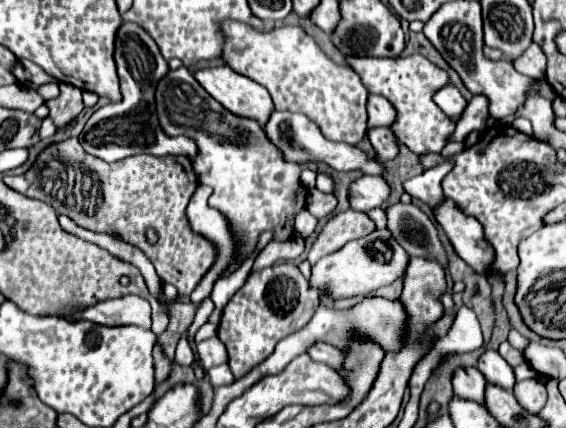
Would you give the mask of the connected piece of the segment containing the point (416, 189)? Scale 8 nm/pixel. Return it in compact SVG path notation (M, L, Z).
M449 163L431 167L431 169L423 171L421 175L405 181L403 187L405 187L405 191L407 191L411 197L421 199L421 201L427 203L431 209L435 209L435 207L439 207L439 205L443 203L441 179L443 179L449 171L451 171L451 165L449 165Z

